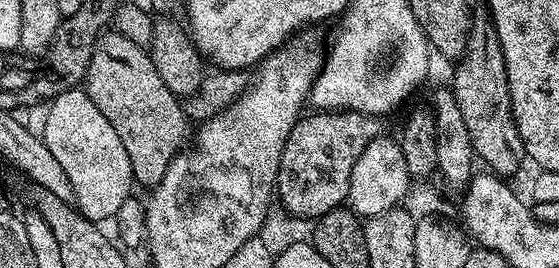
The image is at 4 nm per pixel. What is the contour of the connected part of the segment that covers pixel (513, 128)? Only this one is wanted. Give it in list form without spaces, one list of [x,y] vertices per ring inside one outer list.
[[[482,17],[482,19],[474,18],[472,20],[469,29],[469,40],[467,41],[467,45],[465,46],[464,56],[454,67],[457,68],[455,68],[453,71],[453,84],[451,84],[451,90],[453,96],[455,97],[455,101],[459,105],[459,113],[463,113],[463,125],[467,125],[467,133],[469,134],[471,145],[473,146],[474,156],[476,156],[476,158],[480,160],[480,162],[482,159],[482,161],[485,162],[487,166],[489,166],[486,168],[488,168],[488,170],[492,172],[492,174],[498,177],[510,177],[509,175],[515,174],[516,171],[520,169],[521,162],[526,162],[527,156],[525,154],[525,146],[523,145],[523,141],[519,137],[519,131],[517,129],[517,126],[515,125],[515,121],[513,120],[513,110],[511,109],[511,99],[509,97],[507,71],[505,69],[505,62],[503,61],[503,53],[501,52],[501,46],[499,45],[497,36],[493,34],[493,24],[488,18]]]

